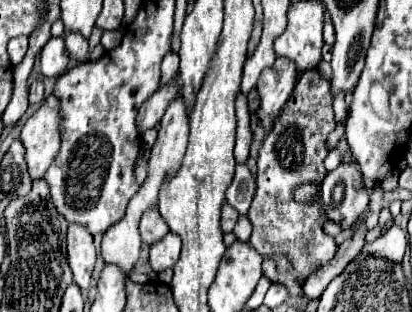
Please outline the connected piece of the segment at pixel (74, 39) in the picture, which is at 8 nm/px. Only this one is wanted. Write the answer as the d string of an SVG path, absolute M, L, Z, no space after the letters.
M65 32L63 38L65 38L65 44L67 44L67 50L69 50L71 58L77 58L77 60L85 60L87 58L87 54L89 54L89 50L87 50L89 40L83 34L79 34L79 32Z

